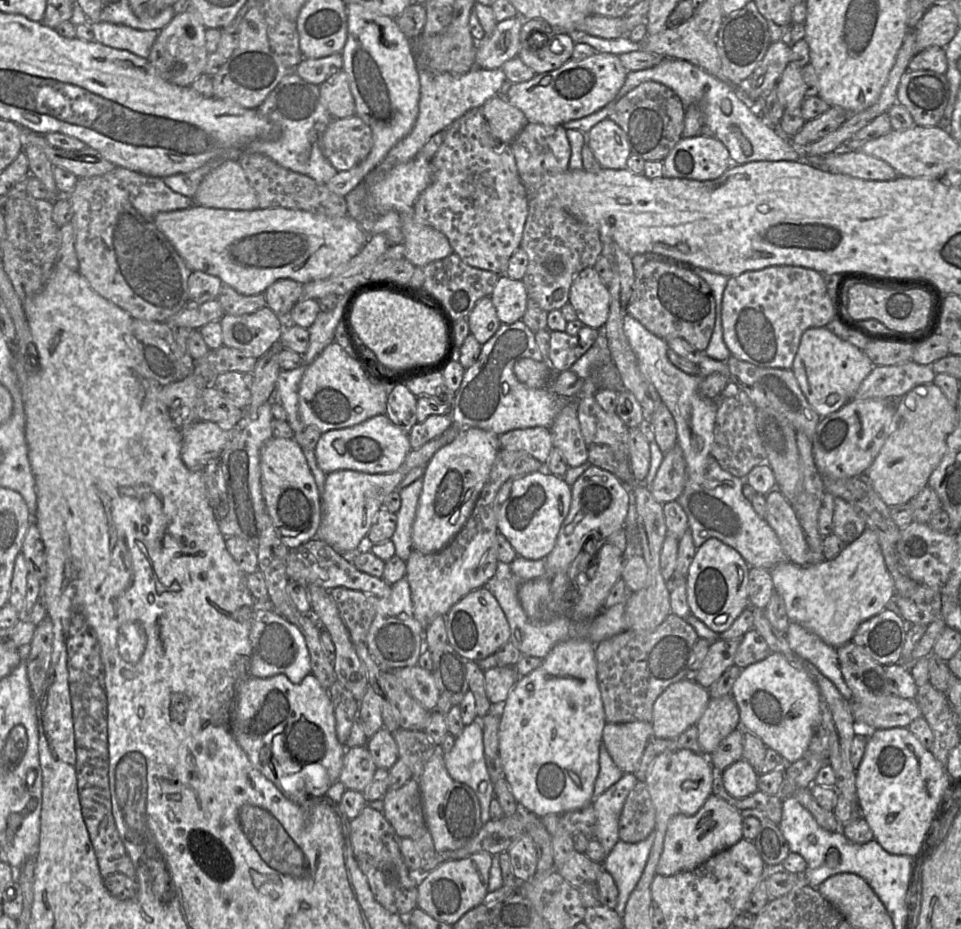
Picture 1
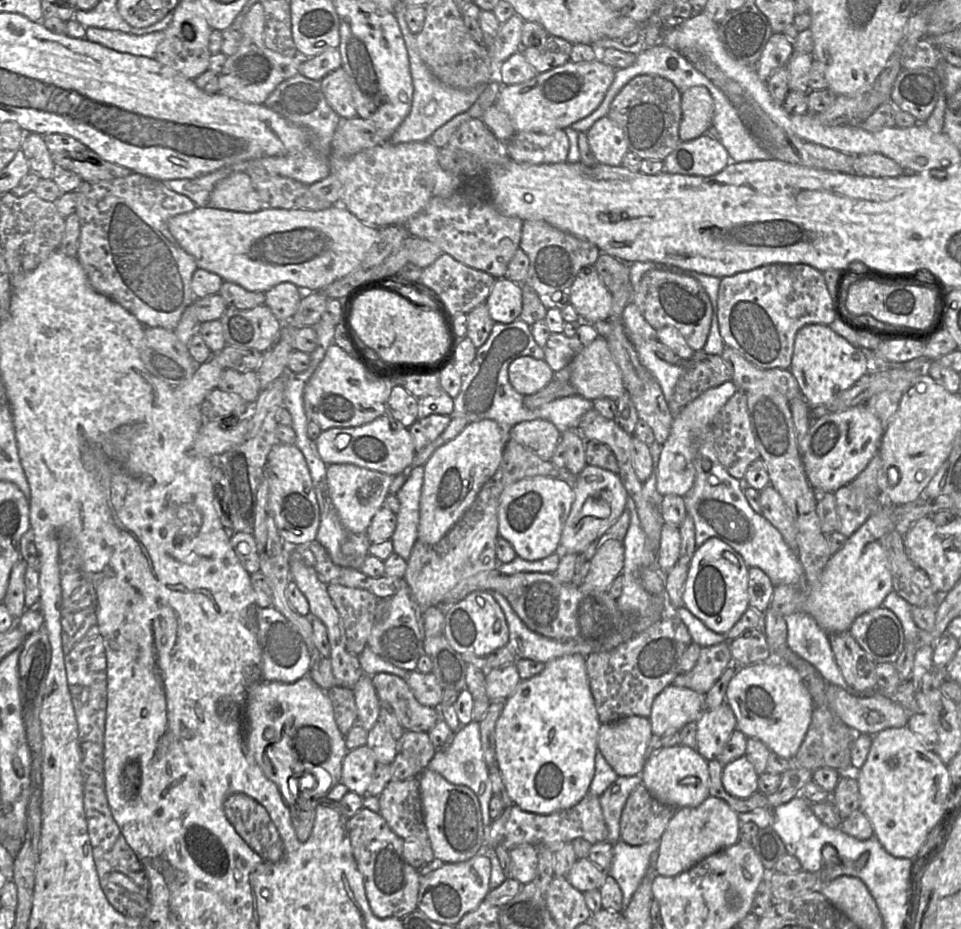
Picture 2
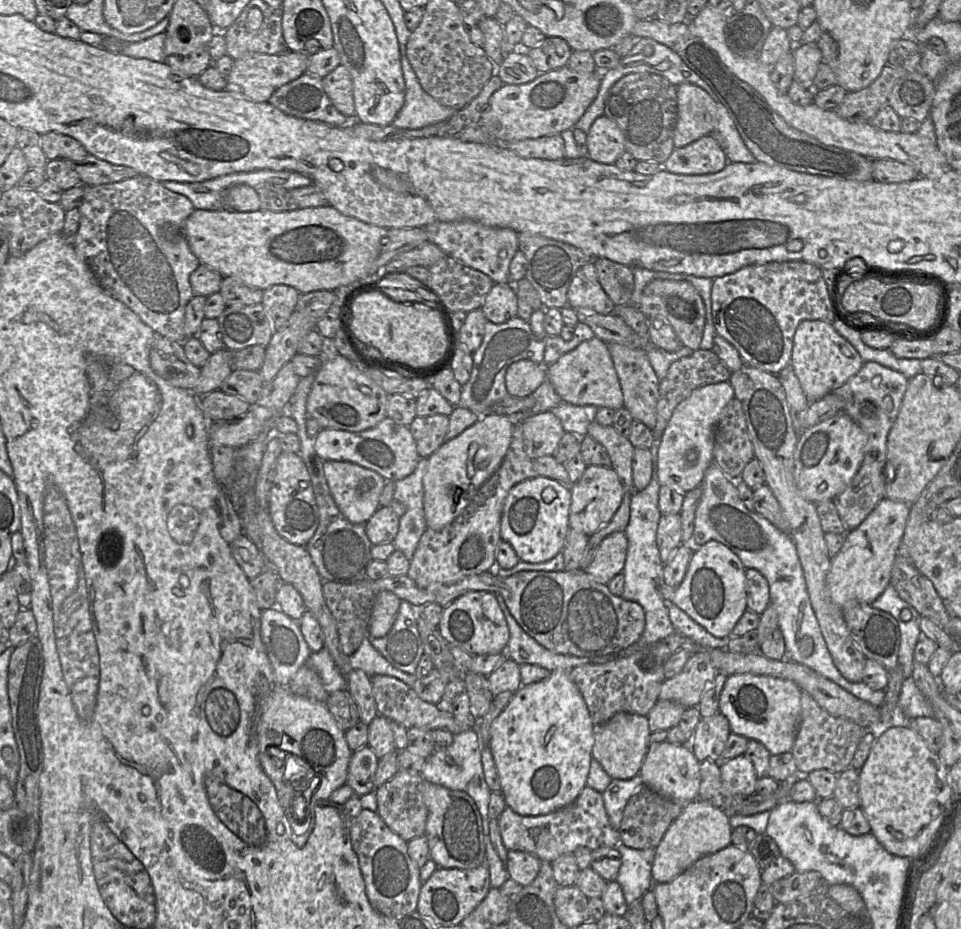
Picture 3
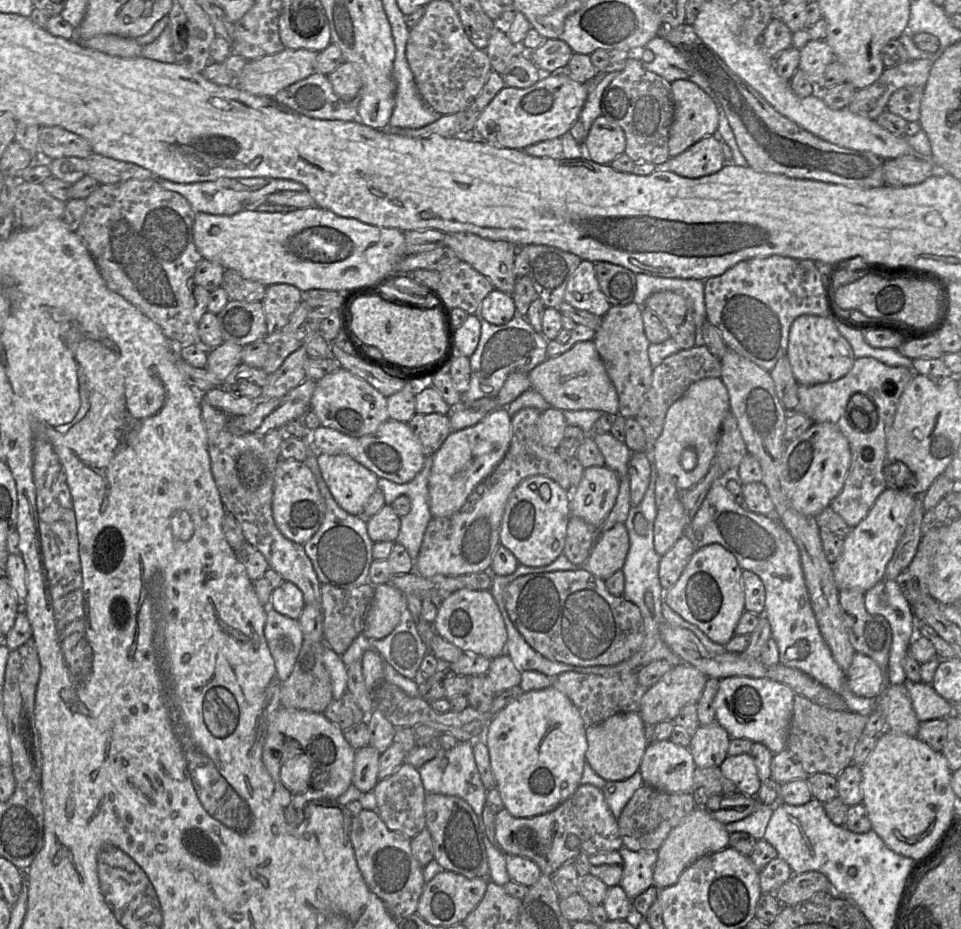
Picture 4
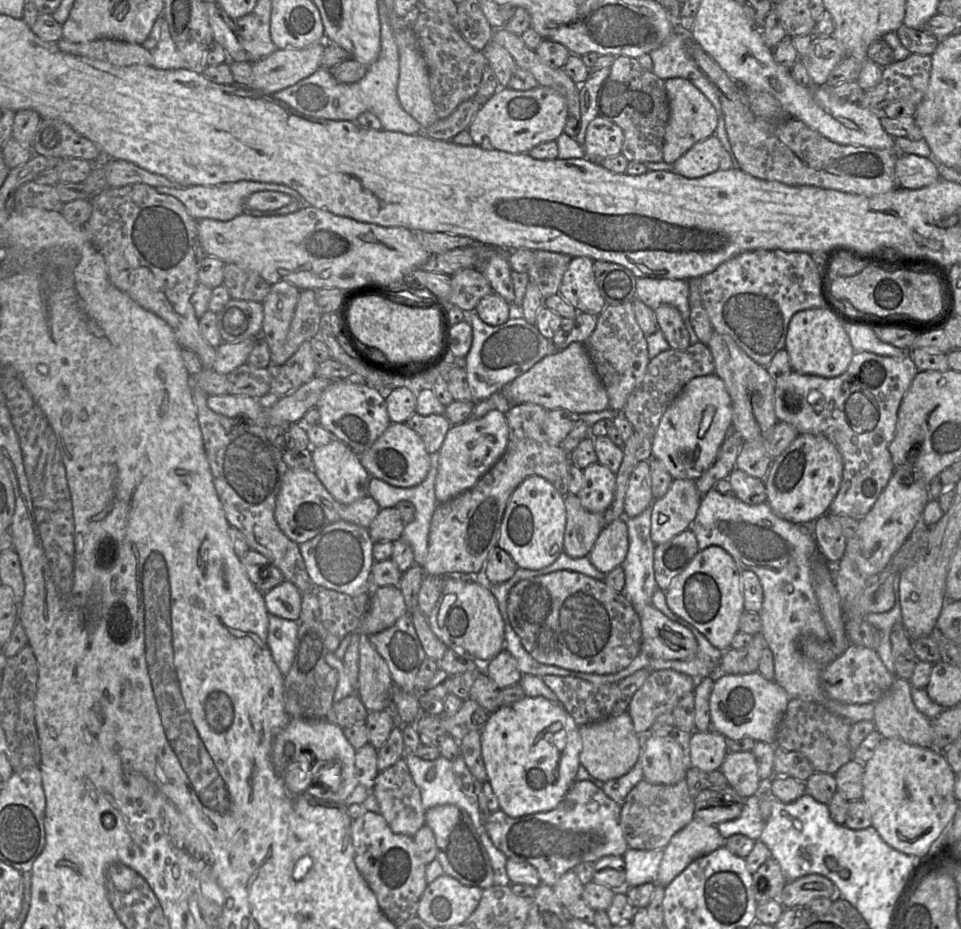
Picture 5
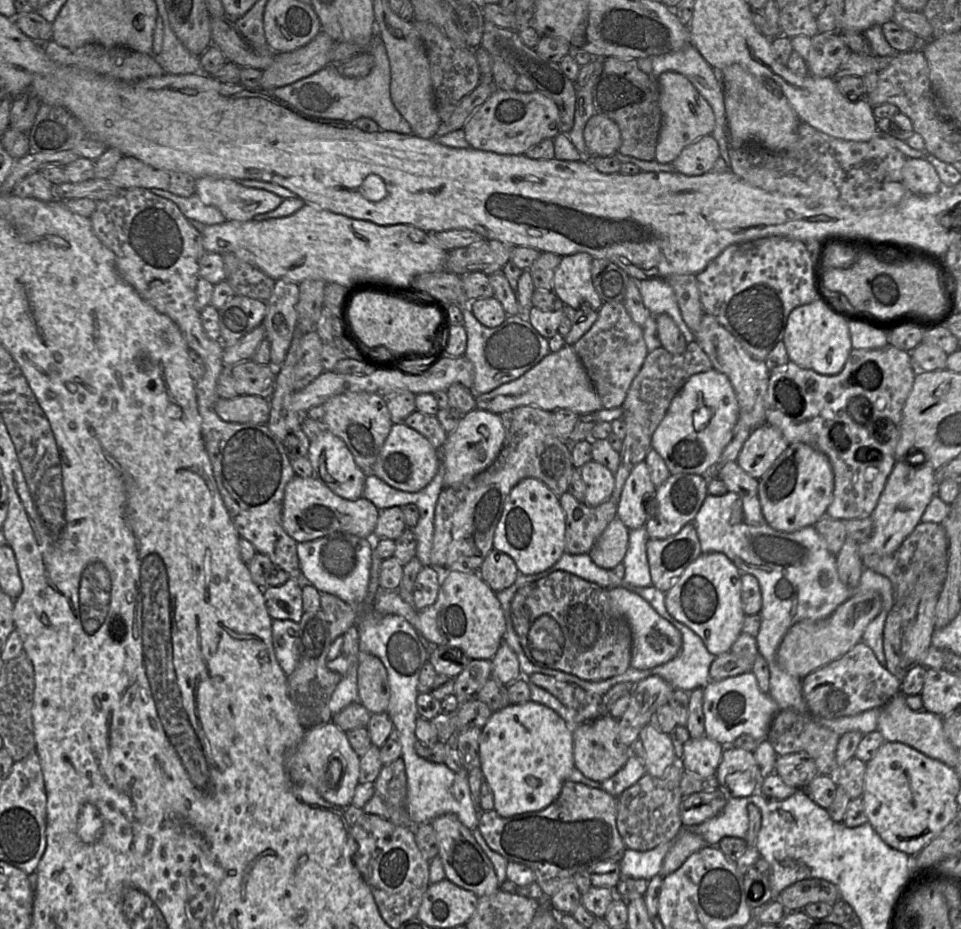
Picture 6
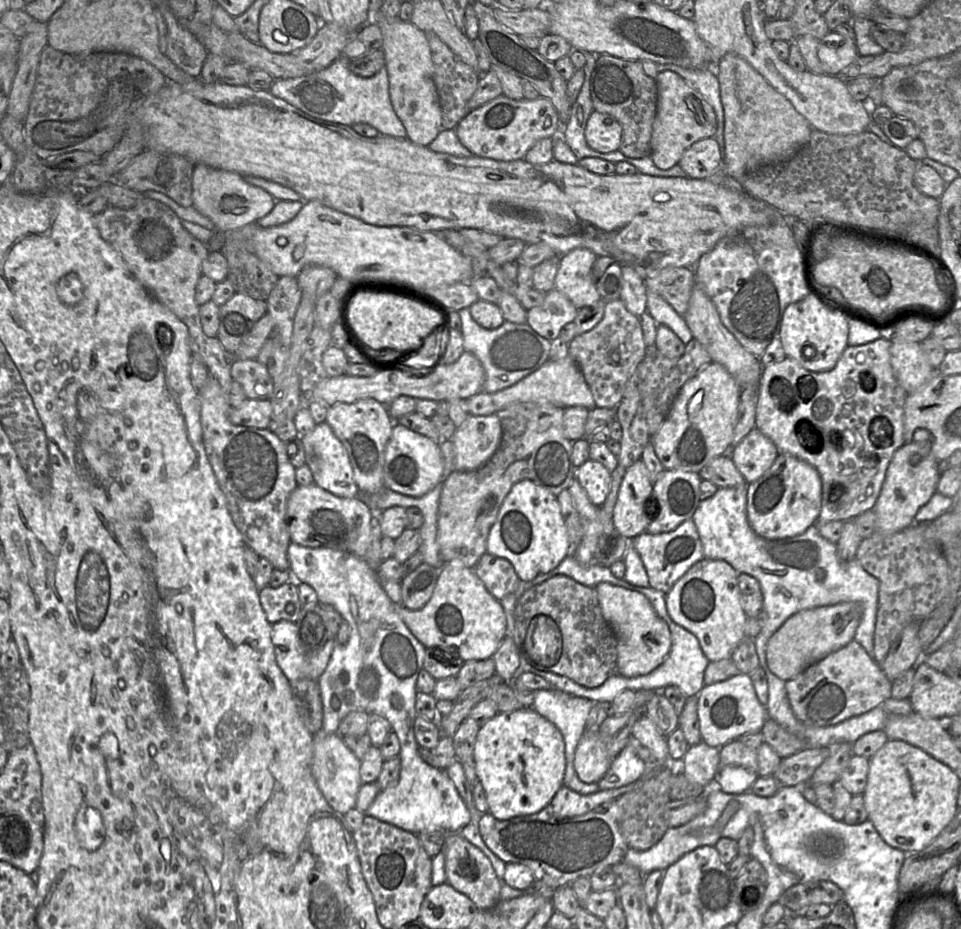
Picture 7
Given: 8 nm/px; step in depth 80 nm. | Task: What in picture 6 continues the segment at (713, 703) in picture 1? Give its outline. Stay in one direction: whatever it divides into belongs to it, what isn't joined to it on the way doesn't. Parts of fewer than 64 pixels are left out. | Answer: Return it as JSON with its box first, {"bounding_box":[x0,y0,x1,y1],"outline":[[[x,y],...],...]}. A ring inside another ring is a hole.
{"bounding_box":[682,735,726,778],"outline":[[[706,735],[691,738],[684,748],[682,766],[685,771],[703,778],[714,776],[726,747]]]}

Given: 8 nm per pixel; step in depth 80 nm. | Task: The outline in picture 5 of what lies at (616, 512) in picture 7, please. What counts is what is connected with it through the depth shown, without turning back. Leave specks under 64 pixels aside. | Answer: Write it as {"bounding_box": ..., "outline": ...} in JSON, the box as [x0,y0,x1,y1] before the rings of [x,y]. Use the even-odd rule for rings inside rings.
{"bounding_box":[624,460,654,516],"outline":[[[648,460],[640,461],[632,471],[624,499],[624,516],[640,515],[654,501]]]}

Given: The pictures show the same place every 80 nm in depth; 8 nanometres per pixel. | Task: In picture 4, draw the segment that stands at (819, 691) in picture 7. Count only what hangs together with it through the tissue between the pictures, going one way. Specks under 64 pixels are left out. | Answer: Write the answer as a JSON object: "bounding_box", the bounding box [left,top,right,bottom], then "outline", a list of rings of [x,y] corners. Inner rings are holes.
{"bounding_box":[845,652,890,698],"outline":[[[856,652],[850,667],[845,671],[846,684],[857,696],[876,698],[890,685],[887,672],[869,656]]]}

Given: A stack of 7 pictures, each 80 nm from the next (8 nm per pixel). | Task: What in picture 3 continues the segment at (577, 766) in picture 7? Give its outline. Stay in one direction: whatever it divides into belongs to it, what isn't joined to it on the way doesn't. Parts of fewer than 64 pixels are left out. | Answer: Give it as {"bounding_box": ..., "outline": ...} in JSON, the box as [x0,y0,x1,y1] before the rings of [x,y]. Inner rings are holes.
{"bounding_box":[592,712,649,780],"outline":[[[620,712],[600,725],[594,725],[592,757],[596,759],[612,779],[627,780],[639,774],[649,748],[649,722],[647,716]]]}

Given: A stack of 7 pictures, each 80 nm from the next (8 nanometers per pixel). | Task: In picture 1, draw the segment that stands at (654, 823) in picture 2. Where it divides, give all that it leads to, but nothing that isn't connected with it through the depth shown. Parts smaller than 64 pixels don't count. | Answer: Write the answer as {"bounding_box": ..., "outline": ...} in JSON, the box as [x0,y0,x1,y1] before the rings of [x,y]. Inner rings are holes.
{"bounding_box":[619,781,656,843],"outline":[[[638,781],[628,794],[619,819],[621,841],[637,843],[646,839],[656,826],[656,810],[647,785]]]}

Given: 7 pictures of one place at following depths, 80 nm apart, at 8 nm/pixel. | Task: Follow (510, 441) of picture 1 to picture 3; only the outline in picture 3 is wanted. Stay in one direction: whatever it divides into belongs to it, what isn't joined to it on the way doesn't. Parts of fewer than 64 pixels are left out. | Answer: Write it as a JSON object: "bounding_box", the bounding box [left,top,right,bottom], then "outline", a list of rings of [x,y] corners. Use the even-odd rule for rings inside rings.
{"bounding_box":[522,411,565,456],"outline":[[[551,411],[529,416],[522,422],[522,431],[539,456],[552,456],[565,433],[560,420]]]}

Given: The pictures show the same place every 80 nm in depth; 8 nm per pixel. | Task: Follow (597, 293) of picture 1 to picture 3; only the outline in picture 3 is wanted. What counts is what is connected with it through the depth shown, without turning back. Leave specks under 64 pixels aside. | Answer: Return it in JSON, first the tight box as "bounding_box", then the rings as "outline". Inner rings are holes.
{"bounding_box":[567,262,617,315],"outline":[[[593,262],[577,270],[568,288],[567,300],[573,309],[589,309],[602,315],[614,314],[617,308],[599,283]]]}

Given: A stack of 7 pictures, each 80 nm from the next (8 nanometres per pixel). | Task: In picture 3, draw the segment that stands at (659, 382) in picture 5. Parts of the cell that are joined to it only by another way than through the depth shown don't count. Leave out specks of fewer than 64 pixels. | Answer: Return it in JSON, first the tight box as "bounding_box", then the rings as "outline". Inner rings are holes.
{"bounding_box":[651,349,731,439],"outline":[[[697,349],[692,352],[692,354],[682,357],[674,361],[666,374],[666,377],[659,382],[659,398],[656,406],[656,425],[651,430],[653,434],[653,439],[660,439],[668,421],[670,420],[673,411],[684,399],[686,399],[695,389],[719,382],[729,381],[731,372],[719,359],[719,357],[712,350]]]}

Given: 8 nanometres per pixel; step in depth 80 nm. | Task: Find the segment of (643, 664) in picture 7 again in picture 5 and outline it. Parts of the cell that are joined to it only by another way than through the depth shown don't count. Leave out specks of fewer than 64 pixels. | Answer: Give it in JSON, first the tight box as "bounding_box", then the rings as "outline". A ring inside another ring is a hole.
{"bounding_box":[633,605,698,659],"outline":[[[633,605],[642,628],[641,652],[654,659],[692,659],[698,652],[694,634],[670,620],[653,605]]]}

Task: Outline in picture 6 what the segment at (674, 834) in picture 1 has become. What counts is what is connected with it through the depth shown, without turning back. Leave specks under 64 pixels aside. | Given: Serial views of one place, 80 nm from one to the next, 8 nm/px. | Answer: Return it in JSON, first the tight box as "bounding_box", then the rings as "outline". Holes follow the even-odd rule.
{"bounding_box":[661,830,709,877],"outline":[[[685,830],[674,840],[672,847],[664,858],[661,868],[663,877],[679,869],[693,853],[707,847],[709,844],[704,838],[693,831]]]}

